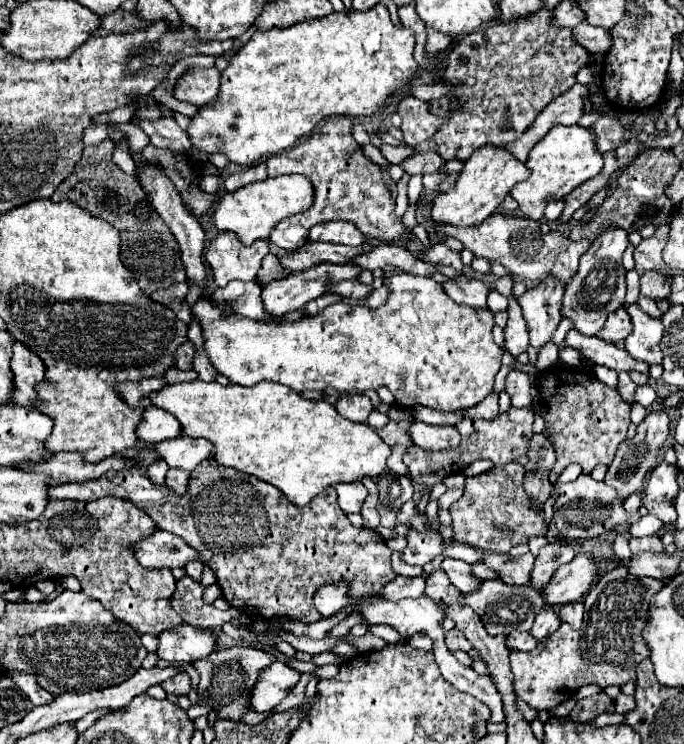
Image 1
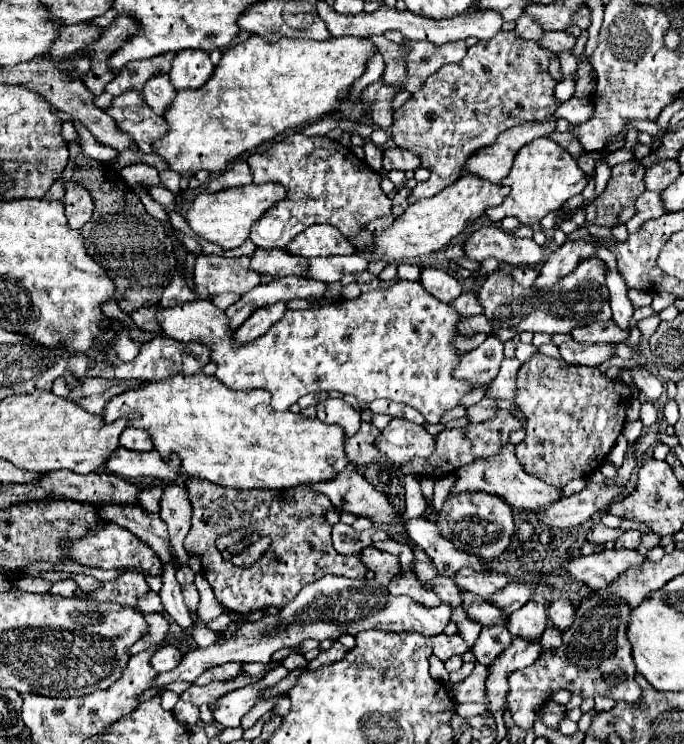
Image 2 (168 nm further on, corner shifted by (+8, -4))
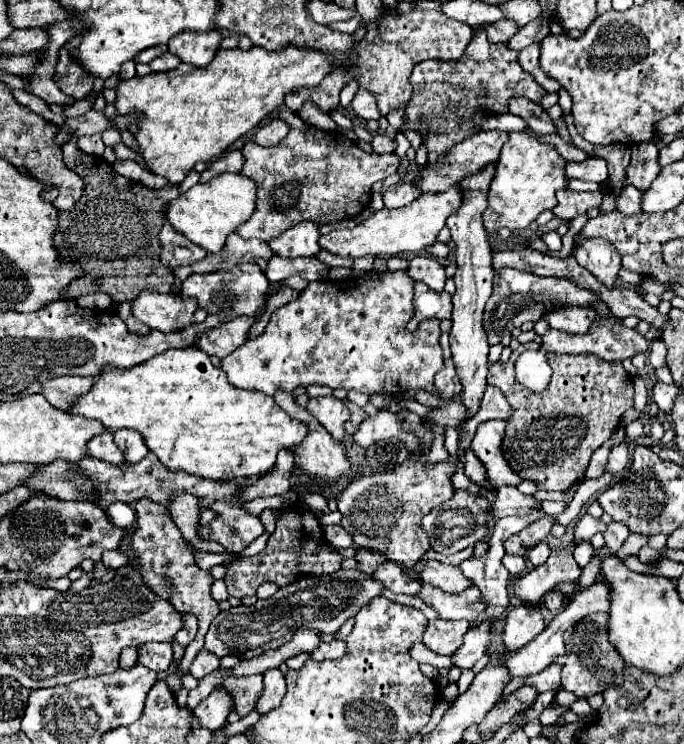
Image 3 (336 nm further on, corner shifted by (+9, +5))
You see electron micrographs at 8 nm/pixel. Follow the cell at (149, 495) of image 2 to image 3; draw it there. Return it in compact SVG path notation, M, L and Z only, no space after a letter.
M141 499L135 503L135 527L131 533L131 551L135 557L135 567L143 581L159 595L165 599L177 597L175 609L181 613L193 613L199 621L199 631L195 641L185 649L185 655L181 659L181 669L187 671L189 665L193 663L195 655L203 649L205 643L205 633L211 625L211 621L219 615L219 605L211 597L211 585L213 585L213 575L211 571L199 569L195 563L193 551L187 547L185 539L181 537L181 531L177 525L173 525L173 519L169 515L169 509L165 505L157 505L155 501Z

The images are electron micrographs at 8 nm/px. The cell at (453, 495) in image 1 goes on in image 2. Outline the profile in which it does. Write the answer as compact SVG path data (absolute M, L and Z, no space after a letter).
M514 444L506 446L506 450L502 452L502 458L498 458L498 462L472 462L470 466L462 466L462 470L458 470L458 480L452 486L452 494L460 494L466 490L486 490L490 494L498 494L500 498L506 498L506 502L512 508L518 508L518 510L546 508L562 498L562 488L548 486L542 480L538 480L522 470L522 464L518 462L518 458L514 454Z

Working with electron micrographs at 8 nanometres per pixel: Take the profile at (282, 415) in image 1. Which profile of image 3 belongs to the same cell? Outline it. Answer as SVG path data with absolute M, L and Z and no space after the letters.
M197 347L169 349L141 365L129 369L105 367L91 391L79 395L69 413L99 419L105 431L115 433L119 429L137 431L147 449L157 455L169 471L185 471L189 475L217 477L231 481L237 477L255 477L271 471L279 449L291 449L307 433L307 425L291 419L275 401L265 393L253 393L237 389L227 381L227 375L213 367L209 355Z

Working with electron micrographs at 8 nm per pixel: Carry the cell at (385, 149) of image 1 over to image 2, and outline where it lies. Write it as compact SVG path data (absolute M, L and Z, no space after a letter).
M368 140L368 142L364 144L364 154L366 154L364 162L366 162L374 172L380 172L380 170L382 170L382 156L384 156L384 150L378 148L374 142Z

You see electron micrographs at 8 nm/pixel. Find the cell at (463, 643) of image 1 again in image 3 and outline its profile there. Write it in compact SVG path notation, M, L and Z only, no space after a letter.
M431 619L423 633L423 643L435 653L451 657L463 645L463 637L467 629L469 629L469 623L465 621Z

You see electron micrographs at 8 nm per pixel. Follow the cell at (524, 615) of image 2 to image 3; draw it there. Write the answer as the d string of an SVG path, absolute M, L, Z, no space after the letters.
M517 605L507 613L503 643L507 651L517 651L533 641L541 629L545 629L545 621L539 609L525 609L525 605Z

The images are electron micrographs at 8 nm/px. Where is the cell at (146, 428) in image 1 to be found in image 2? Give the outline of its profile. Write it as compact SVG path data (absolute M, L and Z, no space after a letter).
M128 426L128 428L122 432L122 436L120 436L120 446L128 448L128 450L140 450L140 452L146 452L146 450L152 450L152 448L154 448L148 430L134 428L134 426Z

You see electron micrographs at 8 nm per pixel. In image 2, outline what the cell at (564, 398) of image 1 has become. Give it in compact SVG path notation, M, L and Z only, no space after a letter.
M534 354L534 358L520 366L518 370L518 396L516 406L526 414L526 438L516 446L516 456L528 474L534 474L546 484L566 486L574 478L586 478L598 470L626 422L626 408L632 400L630 388L624 382L608 380L598 368L572 366L564 360L554 360L544 354Z

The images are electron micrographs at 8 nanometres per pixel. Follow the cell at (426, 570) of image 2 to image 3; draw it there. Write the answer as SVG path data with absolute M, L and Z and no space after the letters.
M449 455L447 461L439 463L407 461L391 471L359 475L349 481L337 499L337 509L343 515L341 527L353 535L353 543L357 547L373 553L385 553L389 561L413 567L431 549L427 533L421 531L421 517L441 501L453 497L455 489L451 477L455 471L457 457Z

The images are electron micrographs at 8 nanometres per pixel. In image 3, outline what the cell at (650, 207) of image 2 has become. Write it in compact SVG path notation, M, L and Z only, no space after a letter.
M627 185L623 189L623 193L617 197L617 209L625 215L635 215L635 213L641 213L641 207L639 207L639 199L641 199L641 191L633 189L633 185Z

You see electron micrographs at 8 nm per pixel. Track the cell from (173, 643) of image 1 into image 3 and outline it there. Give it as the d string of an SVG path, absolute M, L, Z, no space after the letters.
M145 643L139 647L137 661L155 673L165 673L171 665L173 649L171 643Z

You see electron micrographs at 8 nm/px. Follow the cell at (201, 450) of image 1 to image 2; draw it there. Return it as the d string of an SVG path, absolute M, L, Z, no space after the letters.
M116 448L110 454L106 468L124 478L158 478L158 480L174 480L182 476L182 468L178 462L178 454L170 454L170 458L162 458L156 450L136 452L128 448Z

